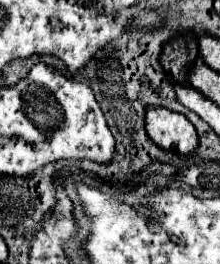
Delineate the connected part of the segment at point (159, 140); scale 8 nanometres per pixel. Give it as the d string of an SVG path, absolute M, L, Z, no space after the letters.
M164 107L146 109L146 133L148 137L164 149L176 149L178 153L192 153L198 145L198 135L194 125L176 111Z

